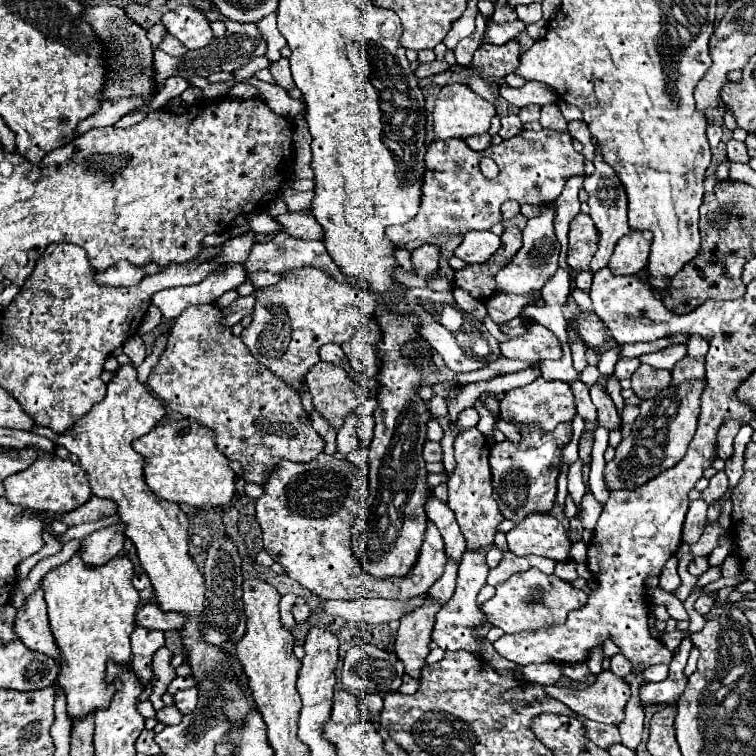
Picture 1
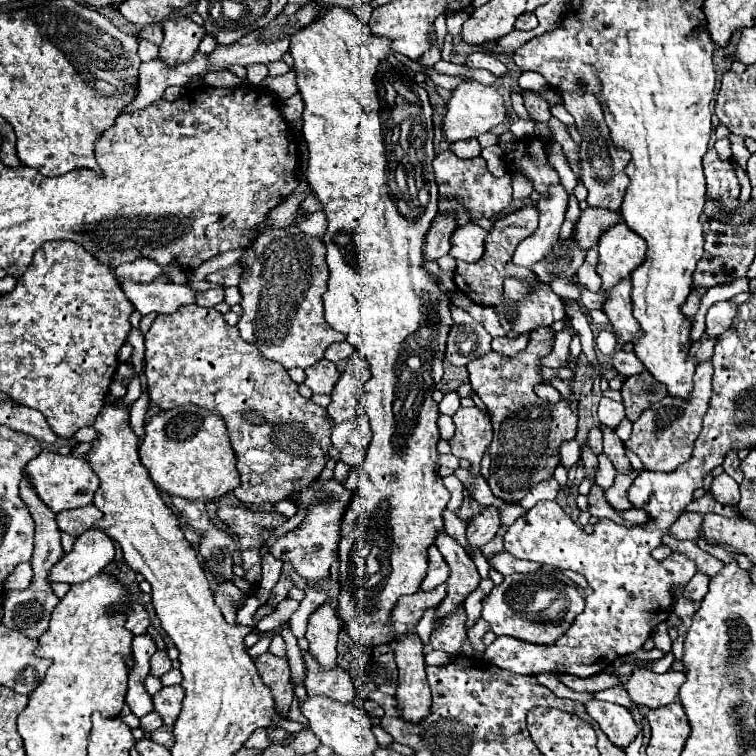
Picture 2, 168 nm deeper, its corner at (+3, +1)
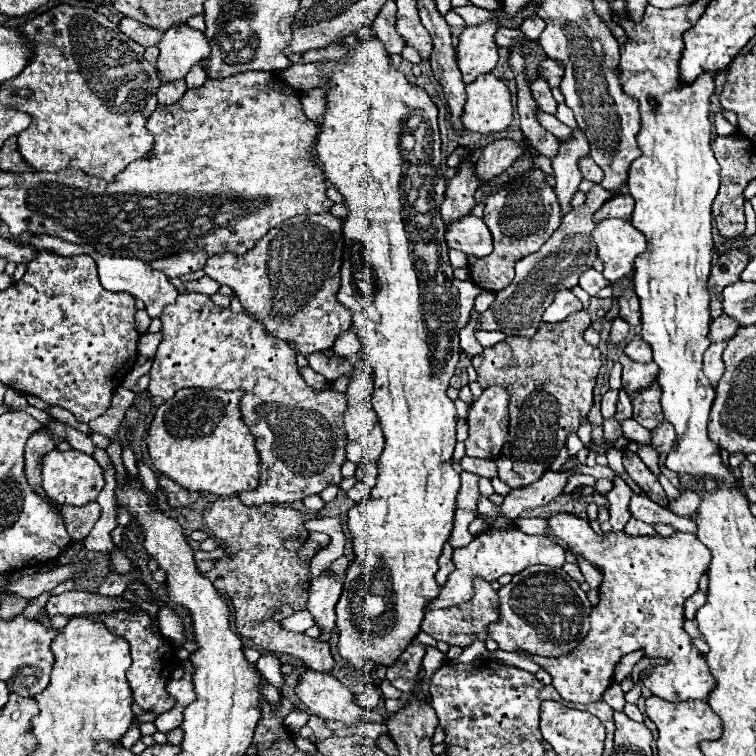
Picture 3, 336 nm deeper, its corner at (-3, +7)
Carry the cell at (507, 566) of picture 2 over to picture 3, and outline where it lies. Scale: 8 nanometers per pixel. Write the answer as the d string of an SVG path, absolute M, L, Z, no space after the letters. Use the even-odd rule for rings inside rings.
M511 527L507 531L485 531L477 535L469 545L453 549L453 563L455 571L451 573L451 577L447 577L447 583L441 587L439 595L427 603L427 611L445 609L469 601L473 593L473 577L483 577L485 581L493 581L505 573L515 575L535 563L561 567L565 563L565 551L559 545L551 545L551 541L547 541L545 537L531 537L519 531L517 527Z

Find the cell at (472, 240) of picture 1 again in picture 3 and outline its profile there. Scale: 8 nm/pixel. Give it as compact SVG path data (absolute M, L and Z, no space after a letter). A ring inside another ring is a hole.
M467 215L451 223L451 227L447 227L445 241L451 249L463 251L465 255L475 255L475 257L485 257L493 249L493 241L487 225L483 223L483 219L475 215Z

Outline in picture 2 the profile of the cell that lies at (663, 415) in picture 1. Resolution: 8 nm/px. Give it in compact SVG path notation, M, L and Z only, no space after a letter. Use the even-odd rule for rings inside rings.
M711 361L699 363L697 371L695 371L693 395L689 397L689 401L683 401L677 397L665 397L659 403L655 403L653 407L649 407L645 411L645 415L641 415L633 423L633 433L631 433L629 441L625 443L625 447L631 449L633 453L637 453L637 457L643 461L643 465L649 471L669 473L669 471L675 471L679 465L683 465L691 457L693 443L695 443L697 435L701 433L703 415L709 407L711 377L713 377Z

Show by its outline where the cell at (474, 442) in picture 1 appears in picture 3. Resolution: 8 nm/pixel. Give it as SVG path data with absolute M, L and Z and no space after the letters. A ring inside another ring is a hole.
M487 387L471 405L467 423L469 437L465 439L466 455L477 458L495 458L507 442L509 423L509 393L503 387Z

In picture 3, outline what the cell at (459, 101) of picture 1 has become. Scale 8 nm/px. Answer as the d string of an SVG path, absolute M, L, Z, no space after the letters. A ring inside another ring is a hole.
M485 73L465 87L467 101L461 121L469 131L495 133L505 131L513 121L511 93L501 79Z

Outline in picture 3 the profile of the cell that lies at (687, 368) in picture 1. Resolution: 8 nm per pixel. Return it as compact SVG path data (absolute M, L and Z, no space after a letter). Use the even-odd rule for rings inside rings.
M721 315L721 317L717 317L717 319L711 321L711 329L709 329L707 337L709 337L711 343L721 343L721 341L731 339L737 329L739 329L739 325L731 317Z

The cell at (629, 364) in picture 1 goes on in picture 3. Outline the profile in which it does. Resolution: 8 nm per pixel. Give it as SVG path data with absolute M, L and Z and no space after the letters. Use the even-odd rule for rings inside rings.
M635 339L631 343L625 345L623 353L633 359L633 361L639 361L639 363L649 363L651 361L651 347L643 341L643 339Z

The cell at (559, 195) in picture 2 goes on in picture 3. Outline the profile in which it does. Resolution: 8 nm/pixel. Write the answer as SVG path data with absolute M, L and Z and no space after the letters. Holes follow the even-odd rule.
M579 129L573 131L573 139L559 147L559 153L551 157L551 167L555 171L555 195L561 205L561 213L567 215L571 207L571 197L577 193L581 183L581 173L577 167L577 159L589 153L587 139Z

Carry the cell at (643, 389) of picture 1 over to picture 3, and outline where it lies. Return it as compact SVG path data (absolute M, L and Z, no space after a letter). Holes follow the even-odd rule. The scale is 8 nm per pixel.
M653 381L649 387L635 393L631 399L633 419L649 431L655 429L663 421L663 411L661 411L659 399L661 399L661 389L659 389L657 381Z

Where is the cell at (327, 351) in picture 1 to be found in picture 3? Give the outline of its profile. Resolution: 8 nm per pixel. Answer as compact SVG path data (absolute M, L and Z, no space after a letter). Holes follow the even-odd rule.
M349 329L347 333L343 333L343 337L339 337L335 341L335 345L333 345L333 351L337 355L341 355L341 357L351 357L359 349L361 349L361 339L359 339L359 335L353 329Z

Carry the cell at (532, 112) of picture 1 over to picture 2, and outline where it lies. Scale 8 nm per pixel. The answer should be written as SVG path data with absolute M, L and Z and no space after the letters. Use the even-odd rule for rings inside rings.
M525 91L523 97L525 97L525 107L527 107L527 111L531 113L531 117L533 117L535 121L549 121L549 119L551 119L549 103L547 103L539 93Z

